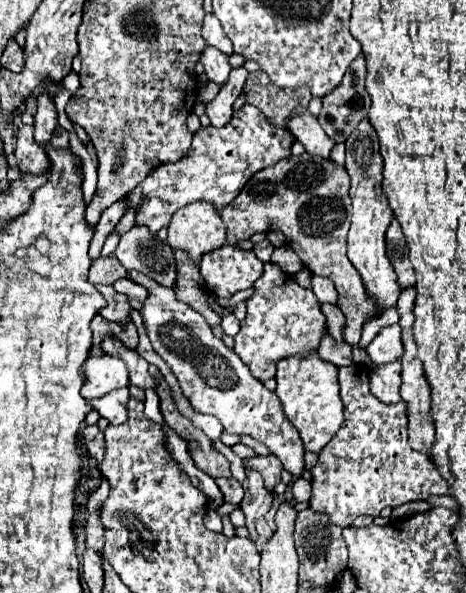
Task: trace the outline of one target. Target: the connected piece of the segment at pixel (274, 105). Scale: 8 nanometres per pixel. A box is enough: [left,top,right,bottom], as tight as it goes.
[242,72,310,128]

